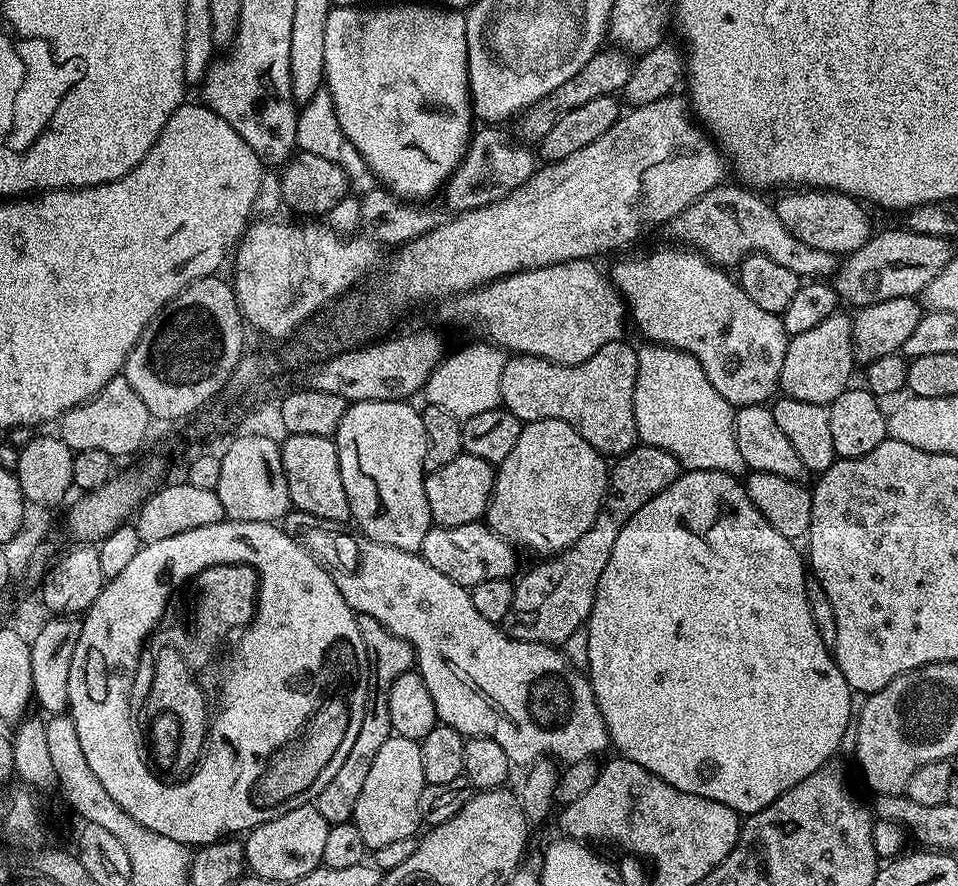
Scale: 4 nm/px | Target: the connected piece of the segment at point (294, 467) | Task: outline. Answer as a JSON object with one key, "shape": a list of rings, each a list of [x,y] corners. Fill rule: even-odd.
{"shape":[[[314,434],[289,435],[287,439],[288,441],[283,441],[280,444],[280,461],[288,483],[288,498],[291,507],[302,510],[306,514],[324,516],[327,520],[347,521],[351,517],[352,511],[350,510],[350,502],[346,498],[346,490],[342,486],[342,474],[340,473],[335,439]]]}

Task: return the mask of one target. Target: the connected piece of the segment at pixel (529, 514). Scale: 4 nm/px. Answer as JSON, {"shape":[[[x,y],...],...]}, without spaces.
{"shape":[[[534,420],[525,423],[518,434],[518,442],[514,442],[514,450],[510,450],[510,454],[506,454],[504,461],[495,469],[496,484],[492,487],[492,499],[488,502],[486,523],[503,540],[521,549],[548,552],[544,554],[564,552],[571,544],[578,542],[586,530],[590,530],[596,515],[604,507],[609,471],[609,461],[566,422]]]}

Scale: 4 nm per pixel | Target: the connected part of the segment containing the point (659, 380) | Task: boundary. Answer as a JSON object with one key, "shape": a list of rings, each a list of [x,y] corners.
{"shape":[[[645,343],[638,352],[638,378],[634,386],[634,418],[636,419],[636,435],[644,444],[673,452],[681,465],[688,470],[710,470],[725,472],[727,476],[743,477],[749,471],[744,461],[742,450],[738,450],[736,441],[736,412],[734,405],[706,378],[706,370],[696,361],[691,352],[681,352],[678,348],[670,348]]]}

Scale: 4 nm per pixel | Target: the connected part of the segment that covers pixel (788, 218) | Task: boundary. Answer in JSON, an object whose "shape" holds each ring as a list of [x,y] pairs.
{"shape":[[[788,190],[774,207],[778,218],[806,246],[814,246],[818,250],[826,250],[837,254],[847,254],[858,250],[874,235],[874,227],[868,221],[859,199],[847,192],[831,190]]]}

